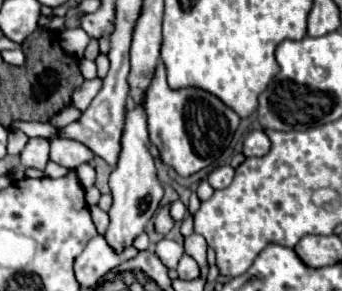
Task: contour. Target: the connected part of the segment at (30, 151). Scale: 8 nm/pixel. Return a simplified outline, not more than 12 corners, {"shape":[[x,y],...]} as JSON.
{"shape":[[29,139],[21,151],[25,169],[45,169],[49,141]]}

